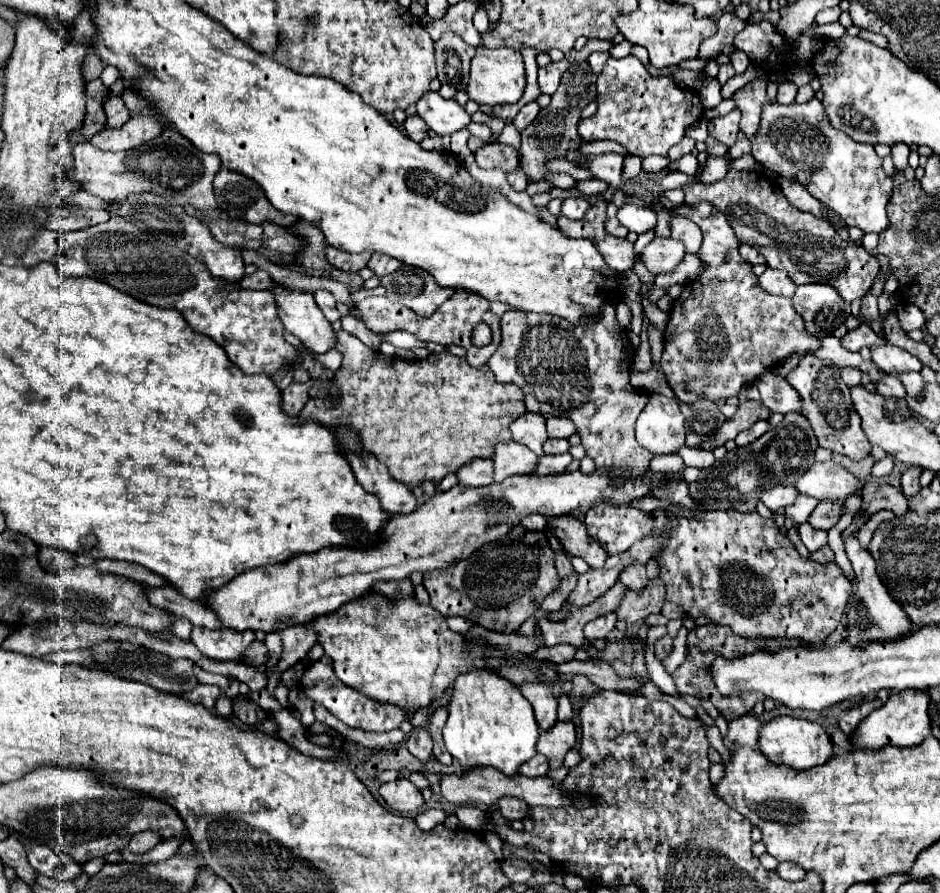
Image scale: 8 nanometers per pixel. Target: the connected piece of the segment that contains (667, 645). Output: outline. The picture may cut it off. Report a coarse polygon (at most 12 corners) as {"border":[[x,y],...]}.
{"border":[[659,638],[655,642],[655,656],[659,660],[671,652],[673,638]]}

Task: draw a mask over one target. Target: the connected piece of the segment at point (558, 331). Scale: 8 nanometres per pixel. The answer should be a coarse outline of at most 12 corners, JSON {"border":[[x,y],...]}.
{"border":[[605,304],[579,324],[511,310],[489,358],[525,408],[573,420],[611,474],[649,470],[647,394]]}

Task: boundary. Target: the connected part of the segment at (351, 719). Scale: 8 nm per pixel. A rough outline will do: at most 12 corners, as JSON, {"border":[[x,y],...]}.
{"border":[[321,658],[301,676],[307,698],[351,728],[389,732],[409,714],[349,688]]}

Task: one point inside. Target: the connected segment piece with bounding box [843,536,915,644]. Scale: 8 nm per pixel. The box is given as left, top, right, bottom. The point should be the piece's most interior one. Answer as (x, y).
(873, 615)

